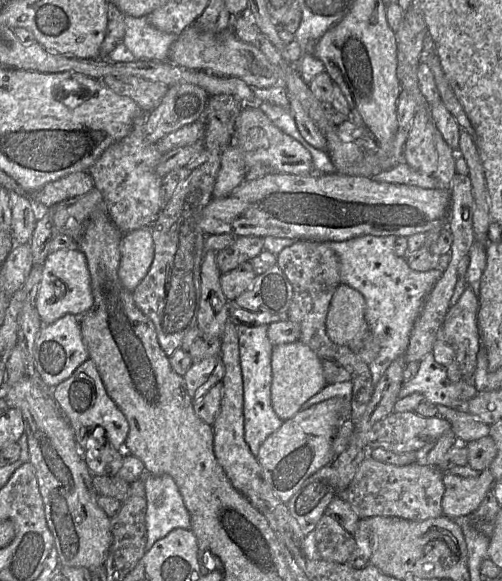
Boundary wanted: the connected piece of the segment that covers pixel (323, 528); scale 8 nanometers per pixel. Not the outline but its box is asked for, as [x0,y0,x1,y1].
[315,514,355,564]

